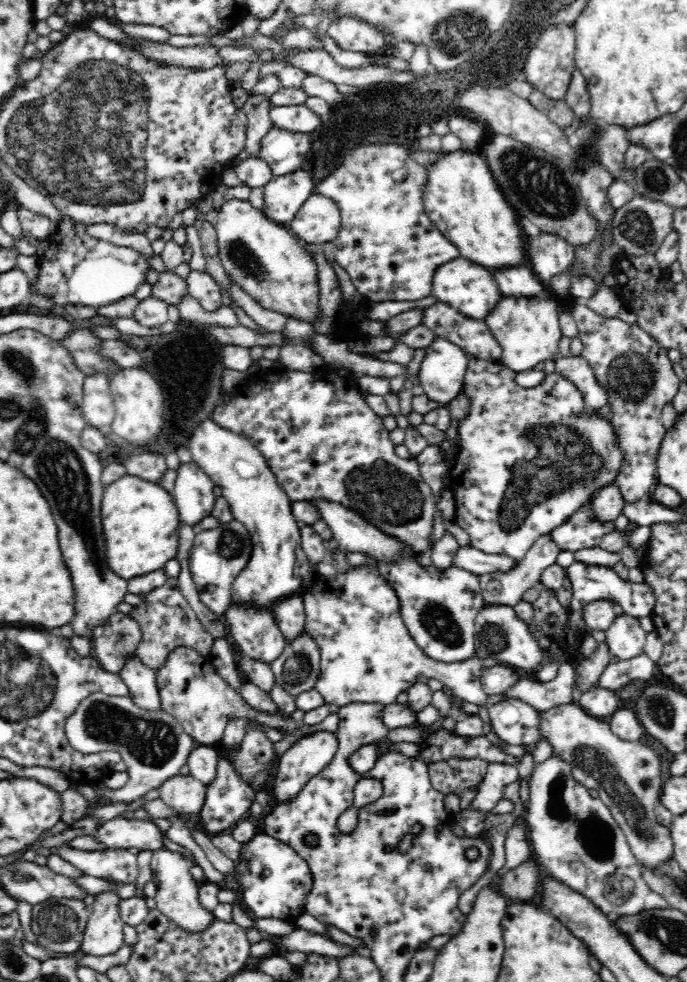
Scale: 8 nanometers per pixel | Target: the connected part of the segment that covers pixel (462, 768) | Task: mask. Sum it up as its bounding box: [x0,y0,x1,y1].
[428,758,490,802]

